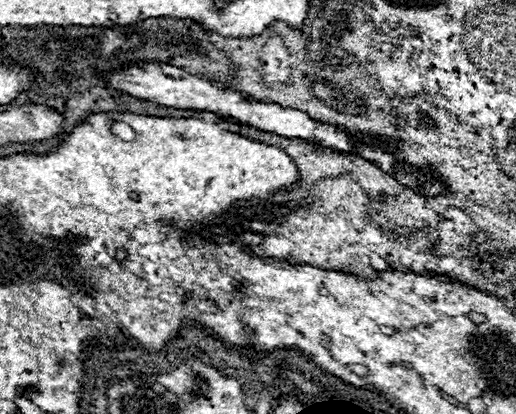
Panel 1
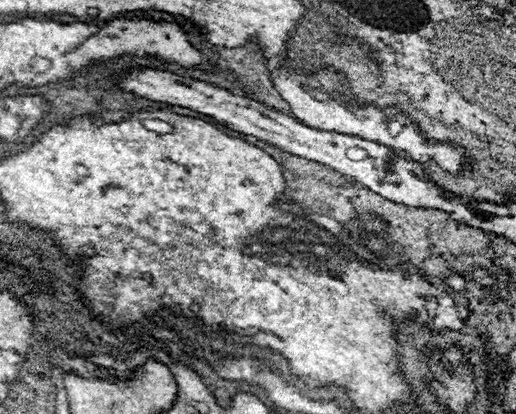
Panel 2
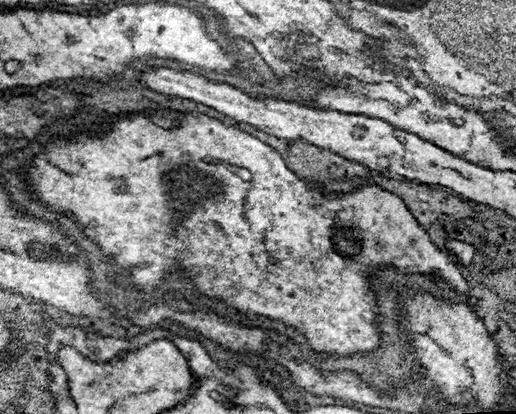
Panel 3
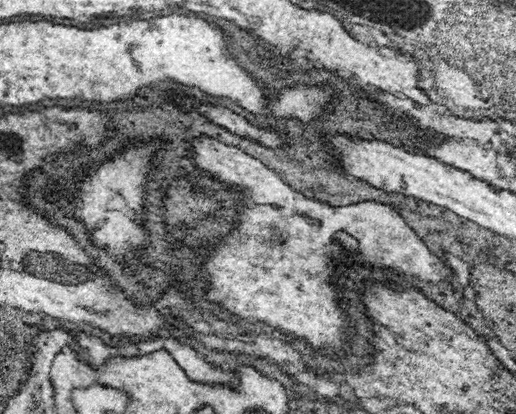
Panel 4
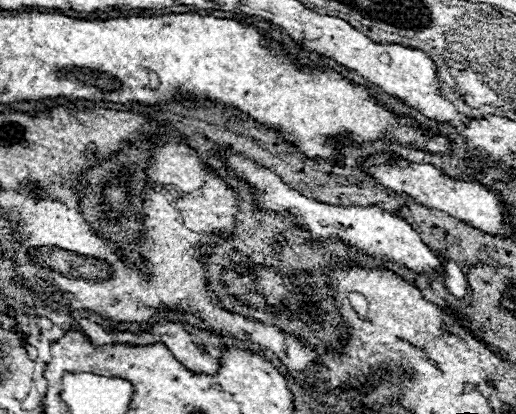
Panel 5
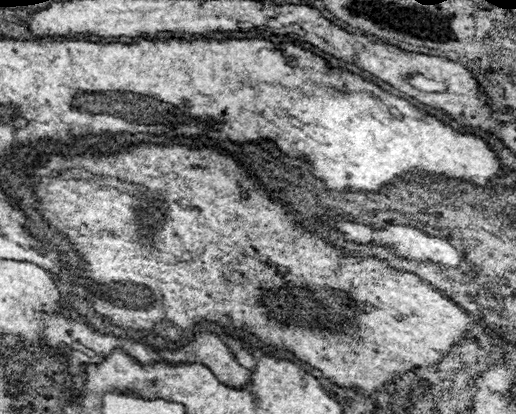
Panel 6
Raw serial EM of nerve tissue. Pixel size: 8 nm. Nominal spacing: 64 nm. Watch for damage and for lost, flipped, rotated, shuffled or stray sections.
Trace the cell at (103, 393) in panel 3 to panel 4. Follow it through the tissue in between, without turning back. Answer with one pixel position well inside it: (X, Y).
(162, 396)

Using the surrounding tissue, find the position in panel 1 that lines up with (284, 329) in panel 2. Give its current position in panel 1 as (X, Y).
(321, 322)

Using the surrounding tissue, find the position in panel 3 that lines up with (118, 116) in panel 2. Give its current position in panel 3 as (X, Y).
(117, 110)

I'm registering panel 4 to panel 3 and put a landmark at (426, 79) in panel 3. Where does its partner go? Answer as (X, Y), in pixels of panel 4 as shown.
(424, 98)

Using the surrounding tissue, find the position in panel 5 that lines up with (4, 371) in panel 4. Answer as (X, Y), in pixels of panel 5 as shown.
(0, 362)

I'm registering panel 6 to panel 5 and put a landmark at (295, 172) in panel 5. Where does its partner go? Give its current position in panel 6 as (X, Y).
(327, 191)

